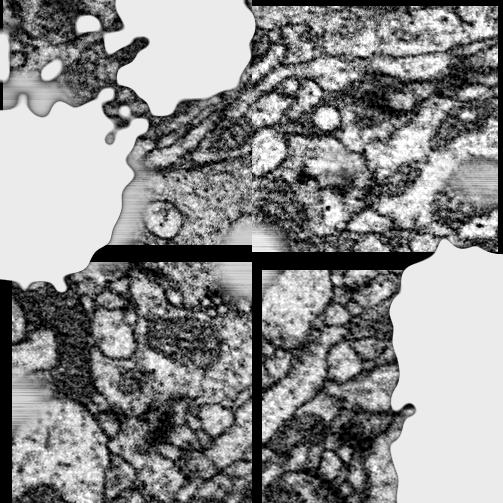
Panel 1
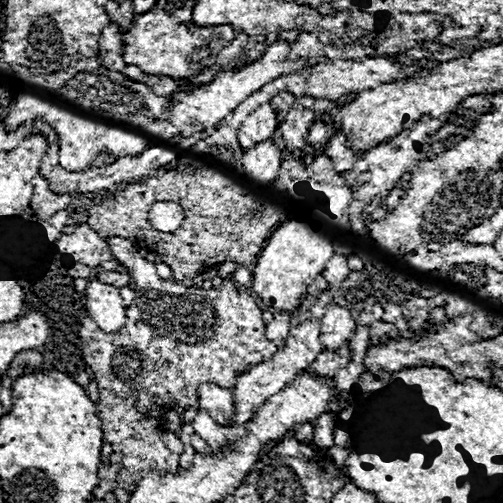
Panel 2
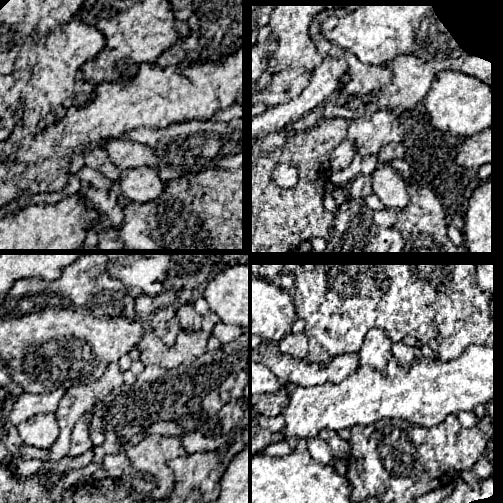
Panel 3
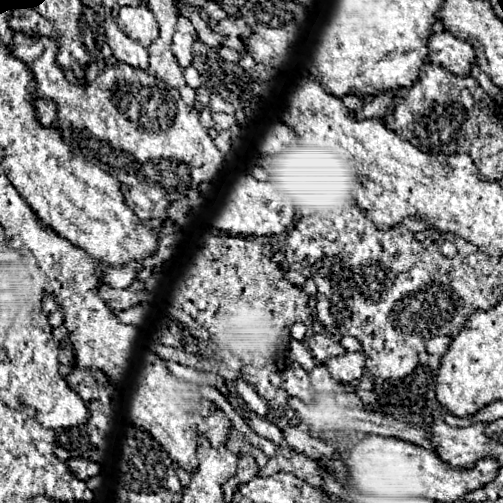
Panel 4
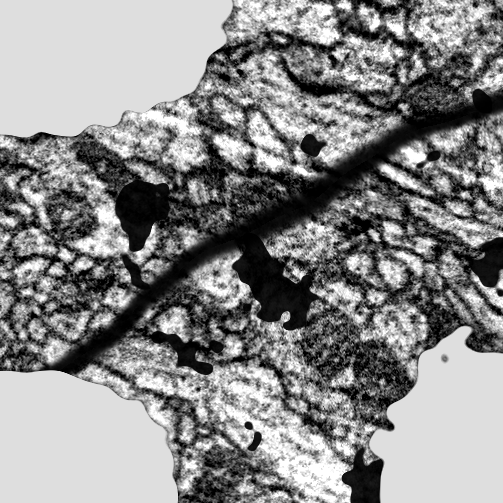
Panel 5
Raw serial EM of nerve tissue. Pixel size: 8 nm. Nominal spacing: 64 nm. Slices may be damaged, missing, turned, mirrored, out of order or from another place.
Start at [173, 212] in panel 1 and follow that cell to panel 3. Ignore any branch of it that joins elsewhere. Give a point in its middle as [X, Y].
[285, 176]

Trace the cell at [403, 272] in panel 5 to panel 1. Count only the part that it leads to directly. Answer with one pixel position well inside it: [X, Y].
[112, 336]

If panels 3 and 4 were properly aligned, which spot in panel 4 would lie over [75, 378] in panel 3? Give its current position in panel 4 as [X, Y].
[159, 87]

